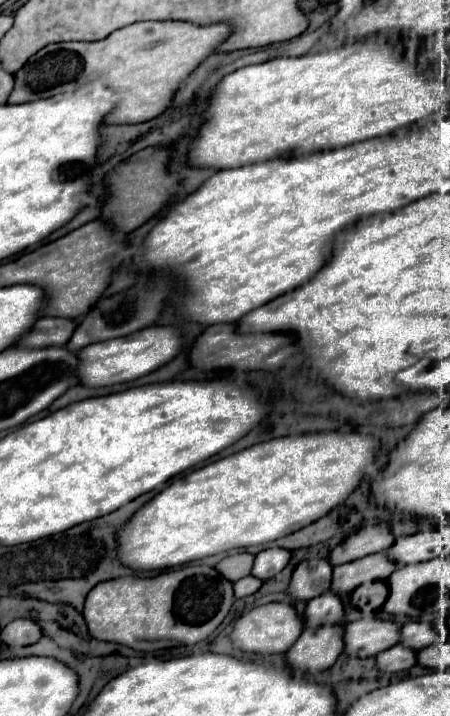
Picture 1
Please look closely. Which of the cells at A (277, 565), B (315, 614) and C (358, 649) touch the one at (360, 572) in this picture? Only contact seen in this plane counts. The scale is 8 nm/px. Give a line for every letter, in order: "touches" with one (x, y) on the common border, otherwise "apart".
A: apart
B: touches (334, 592)
C: apart

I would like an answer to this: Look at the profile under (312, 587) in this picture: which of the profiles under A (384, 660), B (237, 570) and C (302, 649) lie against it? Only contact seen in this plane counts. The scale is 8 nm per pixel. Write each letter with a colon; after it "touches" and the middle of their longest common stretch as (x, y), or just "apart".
A: apart
B: apart
C: apart

